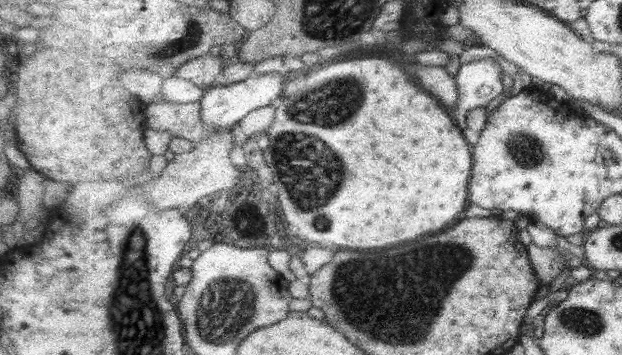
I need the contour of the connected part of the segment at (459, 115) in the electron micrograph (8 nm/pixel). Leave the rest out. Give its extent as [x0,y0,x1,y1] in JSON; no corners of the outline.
[455,58,505,146]

